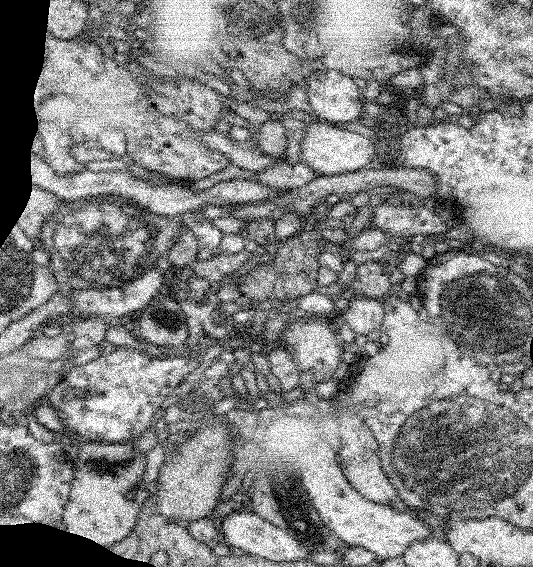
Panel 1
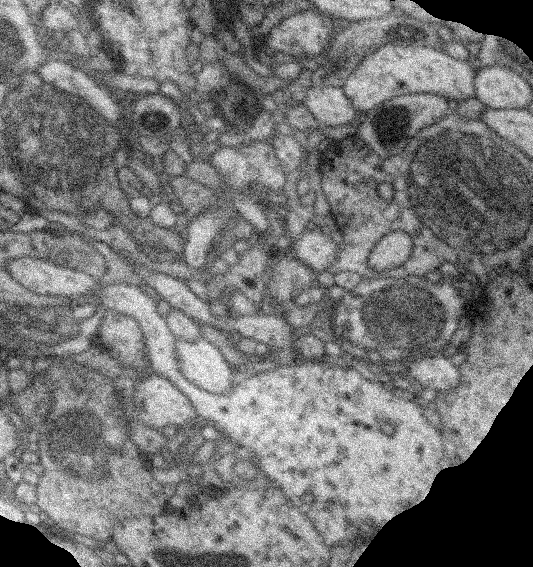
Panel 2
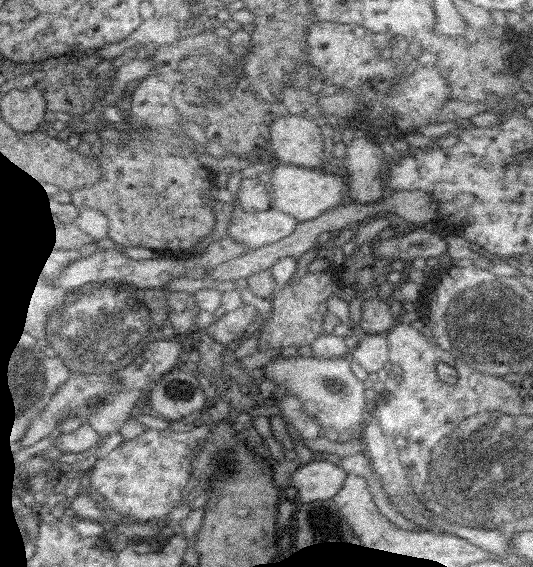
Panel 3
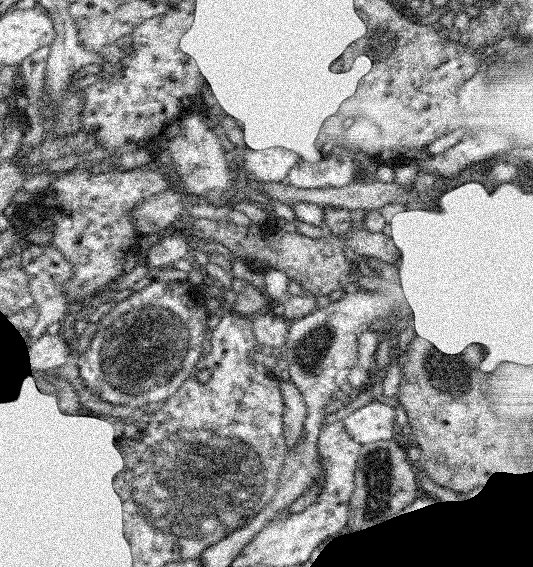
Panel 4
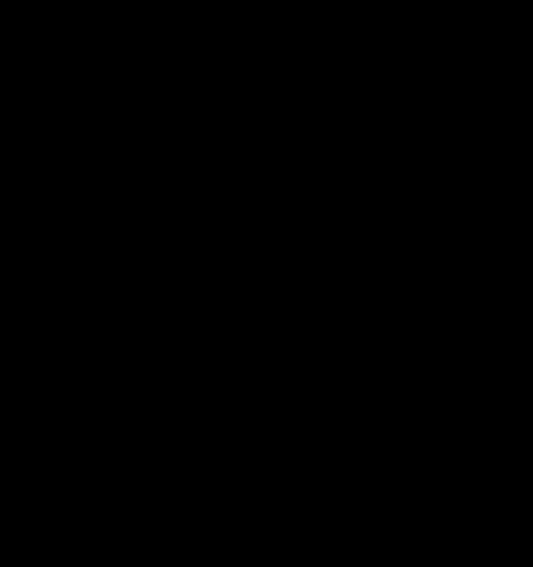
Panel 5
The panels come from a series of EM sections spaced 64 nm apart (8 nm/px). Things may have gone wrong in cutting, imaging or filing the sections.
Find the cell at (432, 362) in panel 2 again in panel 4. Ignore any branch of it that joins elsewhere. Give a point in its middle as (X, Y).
(45, 354)

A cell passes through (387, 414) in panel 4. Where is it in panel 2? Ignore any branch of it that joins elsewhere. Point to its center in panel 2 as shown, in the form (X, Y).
(330, 106)

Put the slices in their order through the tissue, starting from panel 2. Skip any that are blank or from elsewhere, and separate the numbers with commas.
2, 1, 3, 4

